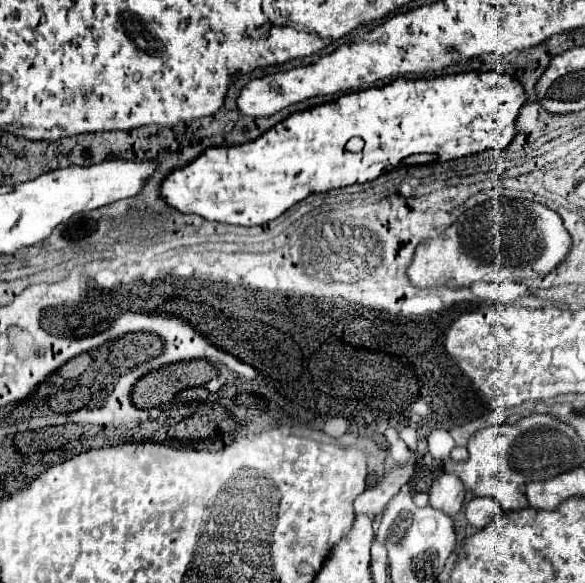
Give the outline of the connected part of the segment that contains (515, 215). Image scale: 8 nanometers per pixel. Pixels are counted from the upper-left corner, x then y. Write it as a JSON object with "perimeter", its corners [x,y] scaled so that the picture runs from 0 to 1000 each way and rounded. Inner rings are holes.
{"perimeter":[[[850,338],[798,358],[754,403],[713,420],[696,479],[709,492],[802,492],[812,482],[887,485],[938,468],[969,431],[973,400],[949,362],[901,341]]]}

